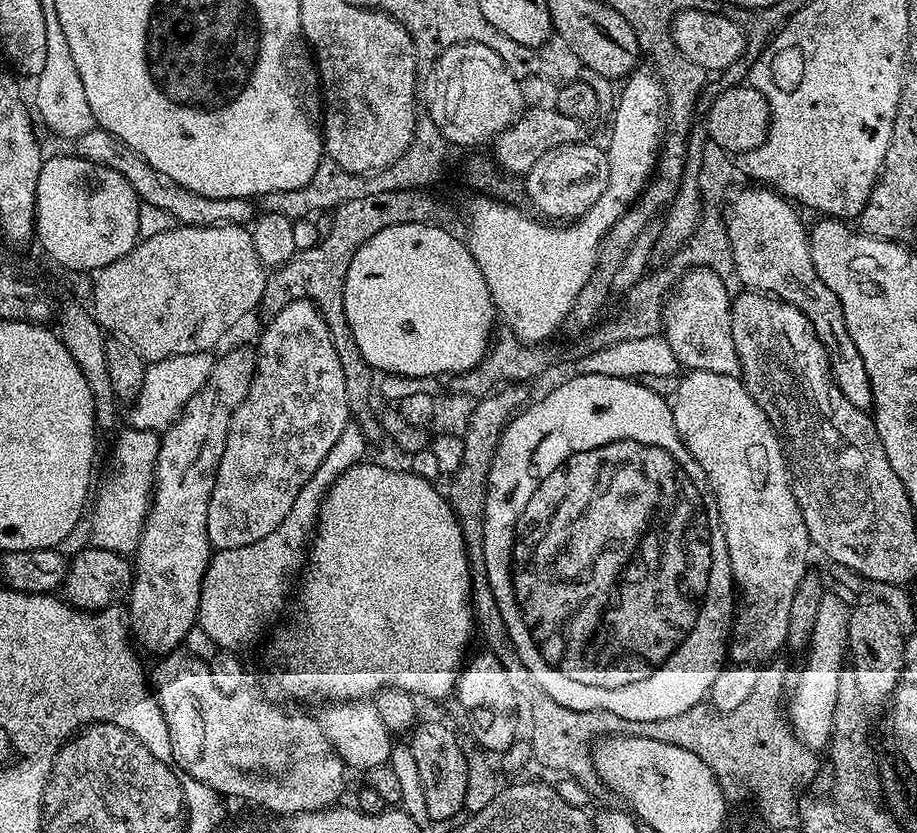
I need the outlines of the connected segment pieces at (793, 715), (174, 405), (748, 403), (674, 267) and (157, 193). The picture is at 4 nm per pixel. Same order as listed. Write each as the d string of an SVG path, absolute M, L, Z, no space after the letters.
M825 591L818 605L818 615L814 621L812 637L804 660L804 669L796 684L796 690L790 696L790 723L792 731L803 742L805 748L813 754L822 753L829 747L836 726L836 707L839 700L839 682L846 676L846 657L848 656L848 613L847 604L838 593Z
M211 351L175 355L149 363L144 372L142 390L126 414L127 425L144 431L163 432L180 415L186 402L205 385L214 364L215 355Z
M694 371L681 375L679 379L680 385L677 388L677 392L670 398L674 426L686 446L686 450L690 450L690 454L696 459L698 466L702 466L702 470L712 487L712 498L716 501L718 514L720 515L720 529L726 538L726 550L728 551L730 570L732 571L732 583L738 593L738 607L734 613L732 622L732 635L728 641L728 654L732 664L759 665L761 662L771 661L779 653L776 651L780 647L783 649L786 644L786 625L790 623L790 602L794 602L794 594L798 590L805 572L809 571L810 568L810 564L808 564L810 541L808 531L806 530L806 522L802 518L802 510L792 493L792 485L788 475L788 461L784 454L784 445L780 437L777 436L776 429L772 427L772 423L766 418L766 414L756 405L754 398L750 398L750 394L744 388L744 381L735 376L727 376L726 374L710 374L709 372Z
M707 203L703 209L700 222L694 234L687 240L676 253L669 257L665 263L666 271L658 270L652 274L644 275L628 292L624 295L623 303L628 305L628 316L626 324L620 326L610 325L610 334L614 343L624 340L635 340L659 333L663 325L663 310L668 296L670 296L680 283L680 277L691 268L712 269L715 273L725 278L733 275L732 254L729 242L729 234L725 226L725 213Z
M102 127L91 128L86 134L82 134L74 141L75 155L83 160L94 162L98 166L116 168L130 186L134 186L136 196L150 206L158 206L159 209L169 211L180 226L218 226L219 224L247 225L257 215L253 201L248 198L206 198L202 194L194 194L194 190L186 190L186 186L178 186L174 178L166 178L162 170L154 170L142 154L138 154L126 142L122 142L114 134L110 134Z

